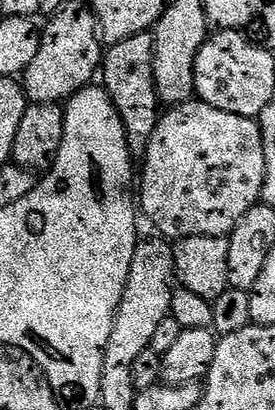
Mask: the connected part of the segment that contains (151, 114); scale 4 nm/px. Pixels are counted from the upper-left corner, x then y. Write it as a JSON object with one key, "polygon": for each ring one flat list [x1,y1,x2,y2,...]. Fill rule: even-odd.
{"polygon":[[142,34,126,37,121,43,108,47,101,60,102,87,105,89,106,99,114,105,118,123,123,123,123,128,127,131,125,144,132,153,146,153,147,144,151,141,151,135,158,126,161,115,161,101,159,93,155,90,155,78,148,71,148,57,152,52,152,37],[146,68,147,72,143,72]]}

